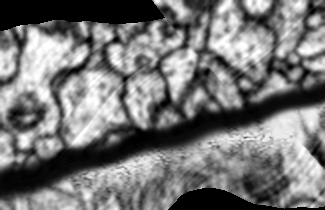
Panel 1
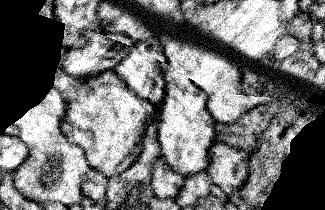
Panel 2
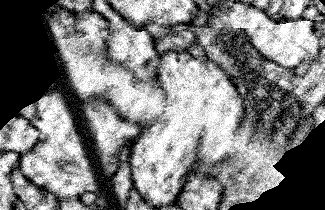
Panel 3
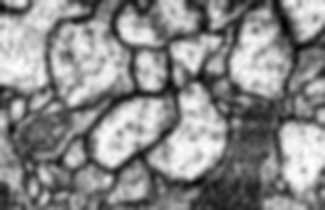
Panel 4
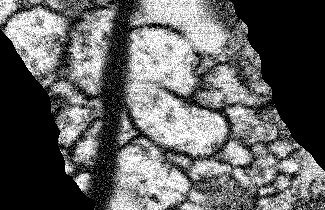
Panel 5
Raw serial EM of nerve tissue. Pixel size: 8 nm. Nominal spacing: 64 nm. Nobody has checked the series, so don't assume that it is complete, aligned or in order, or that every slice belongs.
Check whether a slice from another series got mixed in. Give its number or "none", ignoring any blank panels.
none

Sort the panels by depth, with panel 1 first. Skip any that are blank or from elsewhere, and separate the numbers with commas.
1, 2, 3, 4, 5

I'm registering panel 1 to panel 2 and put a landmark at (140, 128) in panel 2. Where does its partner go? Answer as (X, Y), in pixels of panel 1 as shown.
(114, 130)

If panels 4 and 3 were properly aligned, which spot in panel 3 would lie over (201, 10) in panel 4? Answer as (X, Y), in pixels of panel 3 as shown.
(69, 12)

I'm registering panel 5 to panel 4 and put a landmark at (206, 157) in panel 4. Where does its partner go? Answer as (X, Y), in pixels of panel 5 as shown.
(165, 38)

